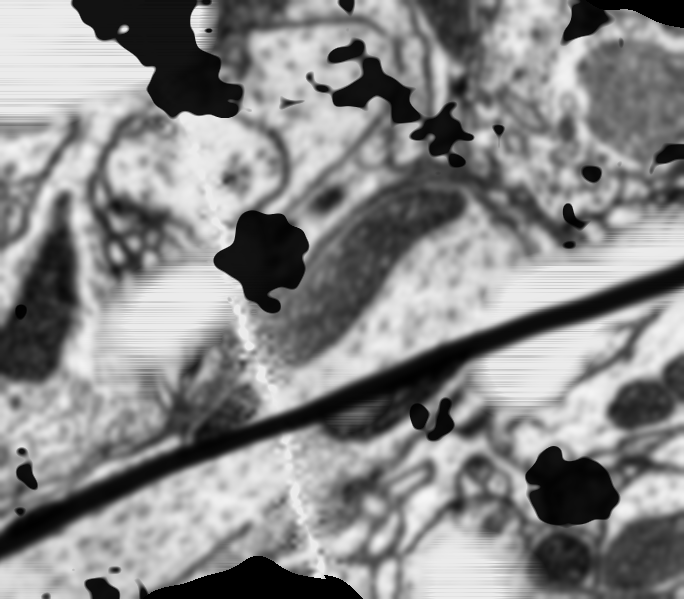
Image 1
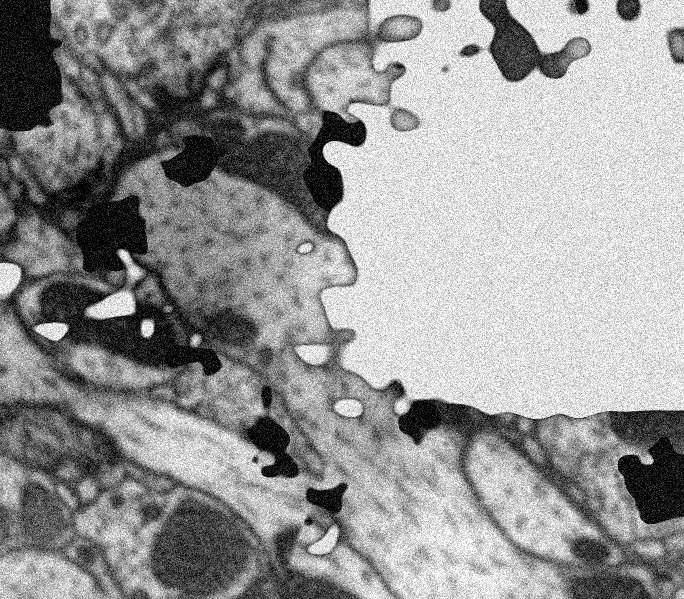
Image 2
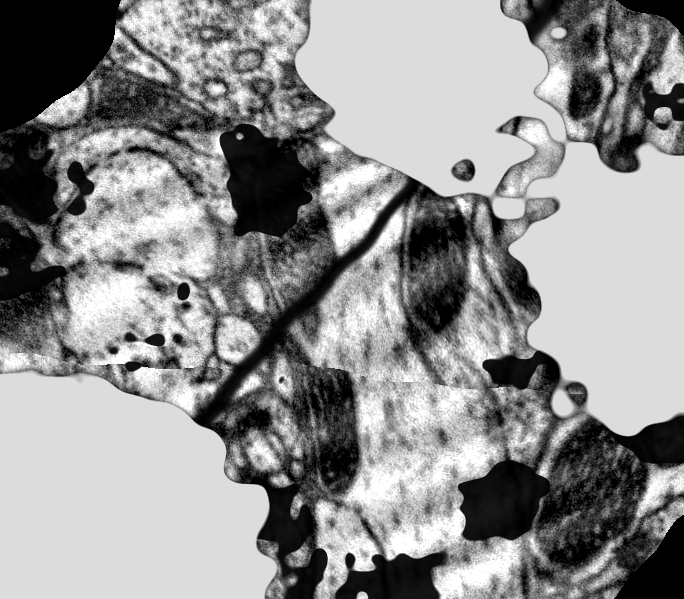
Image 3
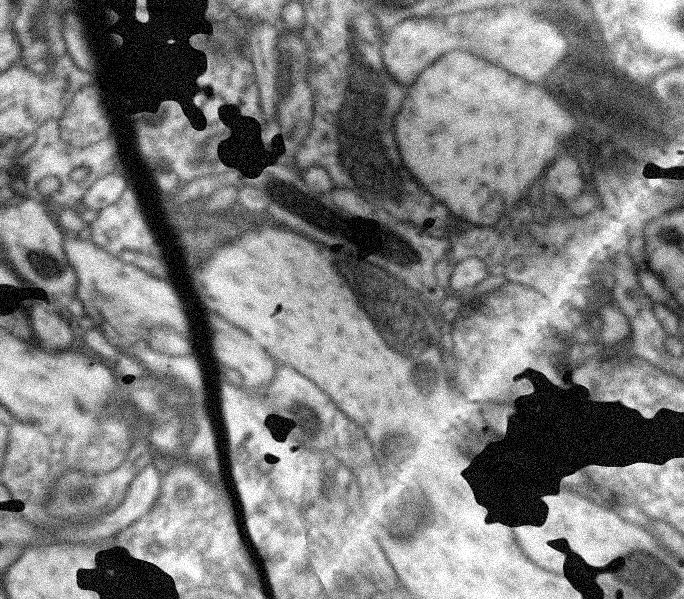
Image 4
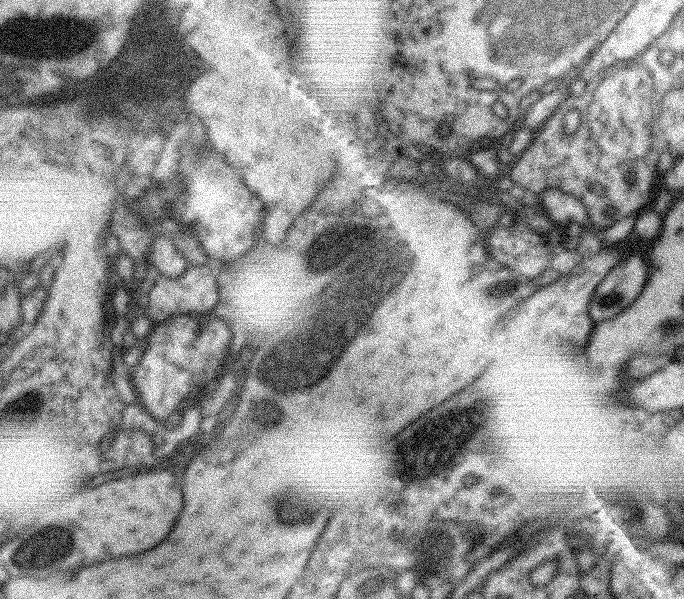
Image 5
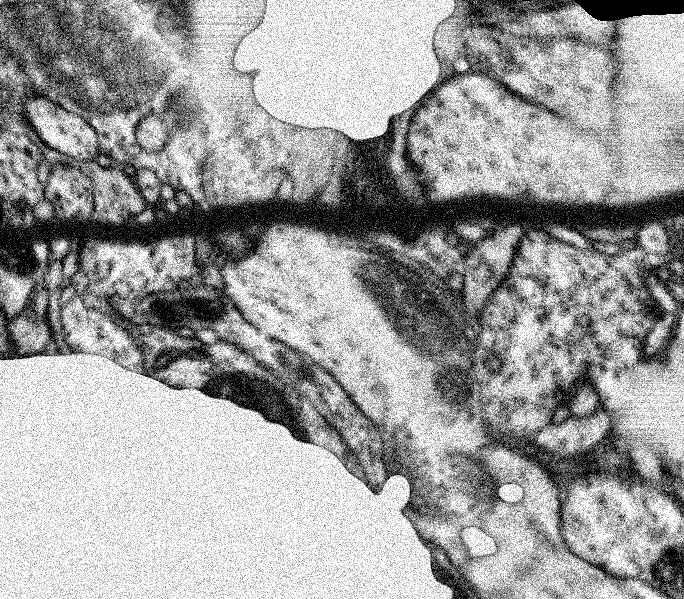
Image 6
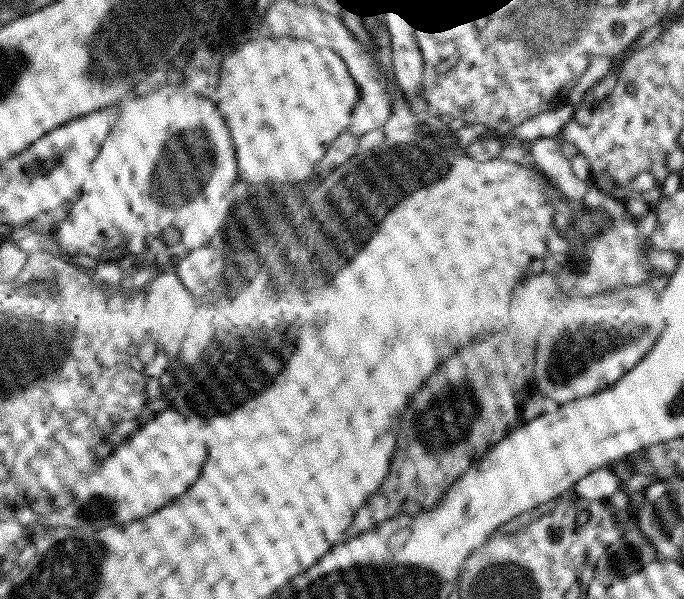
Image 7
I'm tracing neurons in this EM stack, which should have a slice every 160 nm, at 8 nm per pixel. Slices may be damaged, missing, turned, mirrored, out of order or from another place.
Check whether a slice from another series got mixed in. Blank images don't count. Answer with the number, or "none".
none

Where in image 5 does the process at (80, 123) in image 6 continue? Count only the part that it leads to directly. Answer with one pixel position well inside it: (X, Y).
(657, 5)

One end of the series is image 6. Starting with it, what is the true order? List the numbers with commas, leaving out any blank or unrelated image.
6, 4, 5, 1, 3, 7, 2

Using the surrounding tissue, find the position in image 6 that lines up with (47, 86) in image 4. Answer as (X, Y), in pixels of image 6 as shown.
(5, 148)

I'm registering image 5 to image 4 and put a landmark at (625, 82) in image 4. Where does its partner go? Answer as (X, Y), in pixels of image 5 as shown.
(86, 102)

